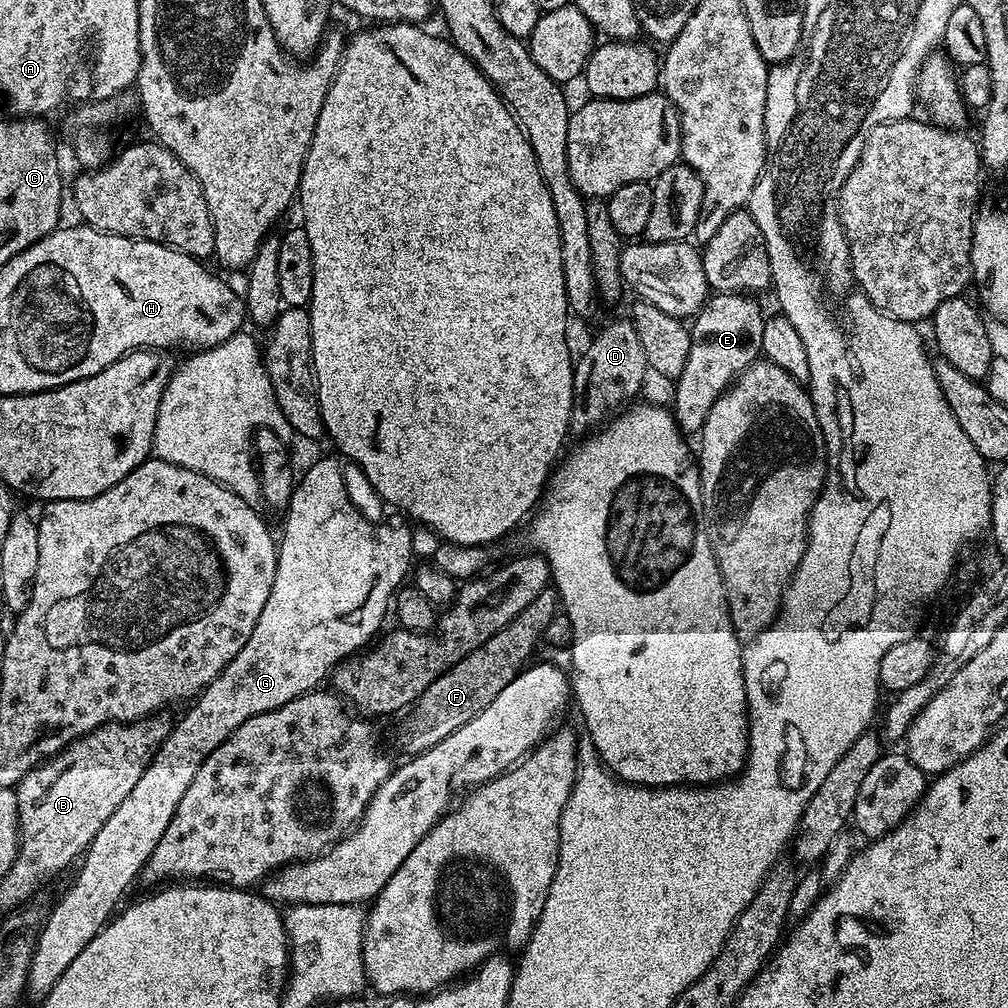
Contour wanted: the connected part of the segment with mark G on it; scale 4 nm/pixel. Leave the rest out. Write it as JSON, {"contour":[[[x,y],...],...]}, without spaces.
{"contour":[[[324,456],[314,461],[305,470],[304,477],[295,481],[292,497],[283,513],[284,533],[278,536],[274,586],[270,586],[270,598],[266,598],[266,606],[262,606],[262,614],[258,614],[258,622],[254,622],[254,630],[250,638],[246,638],[246,646],[242,646],[242,650],[238,650],[238,654],[234,654],[230,663],[220,671],[218,678],[210,681],[203,692],[187,705],[188,713],[177,724],[175,721],[169,727],[168,737],[154,754],[150,766],[142,770],[138,786],[126,794],[122,806],[118,806],[118,810],[106,818],[102,830],[94,834],[90,846],[79,861],[81,864],[76,872],[76,881],[61,894],[52,913],[49,916],[47,913],[41,923],[36,934],[34,954],[30,958],[26,989],[27,995],[32,995],[36,1002],[43,1002],[48,997],[58,978],[66,974],[70,962],[74,962],[74,958],[86,950],[88,943],[104,929],[121,907],[120,899],[124,891],[138,880],[144,864],[154,854],[154,846],[162,842],[162,834],[166,834],[166,826],[170,826],[170,818],[174,818],[174,810],[178,810],[178,802],[182,802],[202,762],[206,762],[206,758],[214,754],[214,750],[218,750],[218,746],[222,746],[222,742],[226,742],[226,738],[230,738],[230,734],[234,734],[242,722],[286,706],[286,702],[305,696],[323,685],[320,683],[329,679],[336,665],[355,657],[369,643],[367,640],[381,631],[379,628],[384,624],[384,615],[390,612],[390,601],[405,583],[404,575],[408,567],[409,572],[413,567],[412,532],[400,524],[371,524],[364,520],[363,514],[348,497],[348,488],[340,473],[341,461],[336,460]]]}

